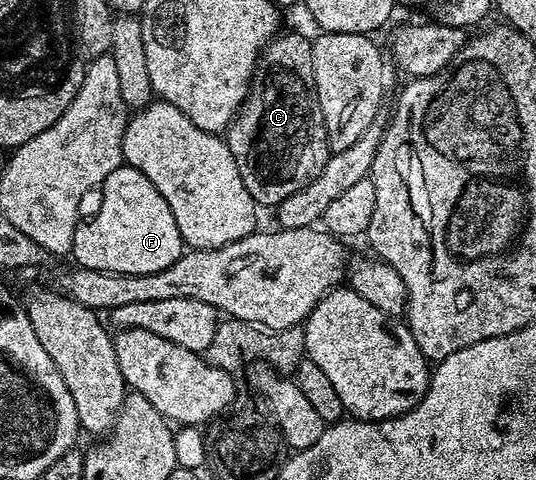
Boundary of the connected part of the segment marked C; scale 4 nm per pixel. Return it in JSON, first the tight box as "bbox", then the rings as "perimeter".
{"bbox":[225,31,329,207],"perimeter":[[[283,31],[268,44],[265,50],[267,74],[263,77],[259,98],[255,102],[252,100],[242,110],[241,116],[225,133],[227,146],[231,148],[231,154],[237,163],[237,171],[241,171],[241,179],[256,206],[259,207],[263,207],[263,205],[278,207],[282,201],[289,199],[289,195],[303,189],[322,171],[329,156],[327,128],[323,122],[315,90],[311,43],[310,36],[302,37],[299,33]]]}

